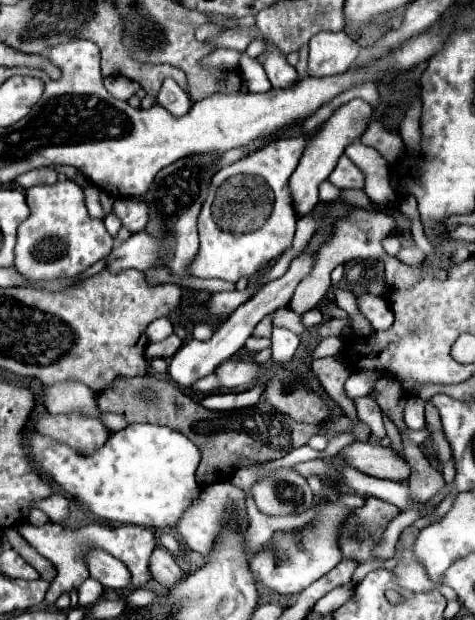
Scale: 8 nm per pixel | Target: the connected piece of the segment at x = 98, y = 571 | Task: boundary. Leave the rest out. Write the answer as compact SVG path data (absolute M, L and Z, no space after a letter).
M94 549L86 555L86 561L88 561L90 575L94 579L98 579L104 587L126 589L126 585L130 585L128 567L122 561L118 561L116 557L112 557L100 549Z

